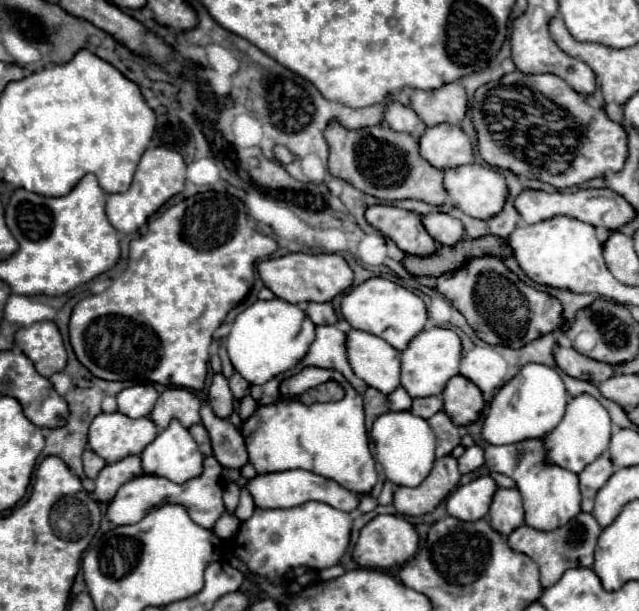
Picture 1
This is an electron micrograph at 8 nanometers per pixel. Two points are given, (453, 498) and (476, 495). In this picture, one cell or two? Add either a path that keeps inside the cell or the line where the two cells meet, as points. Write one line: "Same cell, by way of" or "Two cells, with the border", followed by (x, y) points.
Same cell, by way of (466, 499)

